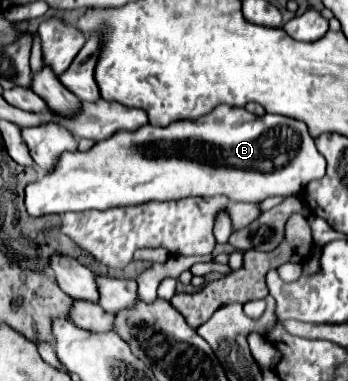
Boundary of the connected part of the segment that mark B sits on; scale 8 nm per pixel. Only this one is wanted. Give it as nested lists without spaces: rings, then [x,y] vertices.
[[[216,106],[216,110],[212,110],[210,114],[196,118],[196,120],[178,120],[172,122],[170,126],[142,126],[136,132],[116,132],[114,136],[110,136],[108,140],[96,142],[90,150],[86,152],[64,152],[58,160],[56,170],[52,170],[50,174],[40,176],[38,182],[26,186],[26,210],[30,216],[44,216],[44,214],[64,214],[64,212],[82,212],[82,210],[106,210],[112,206],[134,206],[134,204],[142,204],[148,200],[180,200],[186,196],[226,196],[232,202],[262,202],[270,196],[298,196],[306,190],[306,186],[312,180],[322,178],[326,172],[326,160],[324,156],[316,150],[312,136],[308,134],[308,128],[304,122],[296,120],[296,118],[288,118],[288,116],[276,116],[276,114],[264,114],[264,116],[256,116],[250,114],[244,108],[234,108],[234,106]]]

